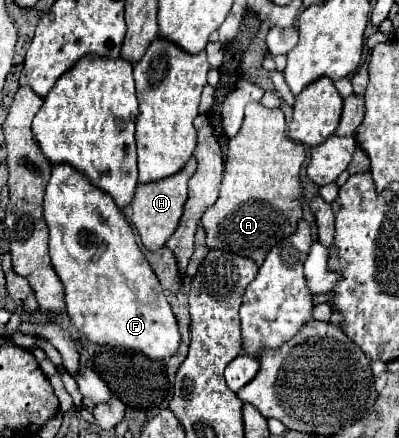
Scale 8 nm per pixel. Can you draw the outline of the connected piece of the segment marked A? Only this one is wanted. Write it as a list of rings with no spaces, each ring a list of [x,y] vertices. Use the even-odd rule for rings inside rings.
[[[250,103],[240,133],[228,143],[220,197],[202,215],[206,245],[254,259],[256,265],[260,265],[268,251],[282,237],[292,235],[304,217],[300,181],[304,159],[304,145],[286,135],[284,113],[280,109],[266,109],[260,103]]]

